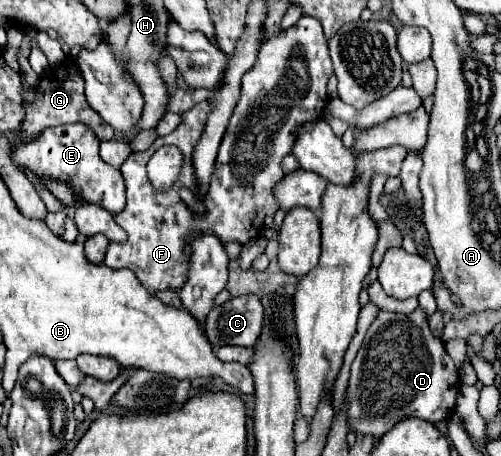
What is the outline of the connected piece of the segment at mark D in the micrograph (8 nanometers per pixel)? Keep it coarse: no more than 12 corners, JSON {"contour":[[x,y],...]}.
{"contour":[[423,308],[381,310],[351,366],[349,426],[439,422],[461,376]]}

